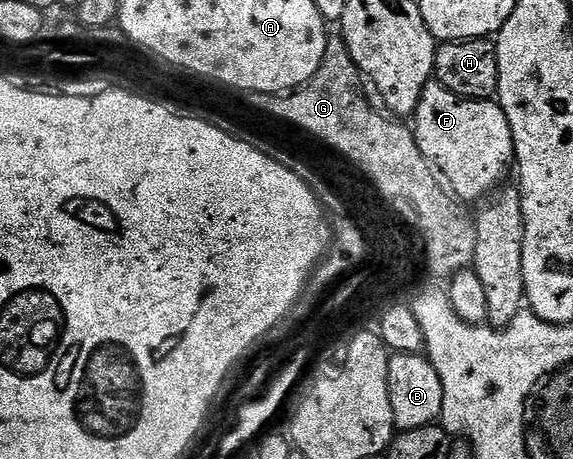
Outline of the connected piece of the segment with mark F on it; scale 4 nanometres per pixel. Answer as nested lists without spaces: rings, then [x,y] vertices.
[[[437,81],[424,89],[412,116],[412,130],[420,153],[436,164],[449,190],[462,201],[489,195],[514,159],[512,129],[501,105],[494,99],[465,99]]]

